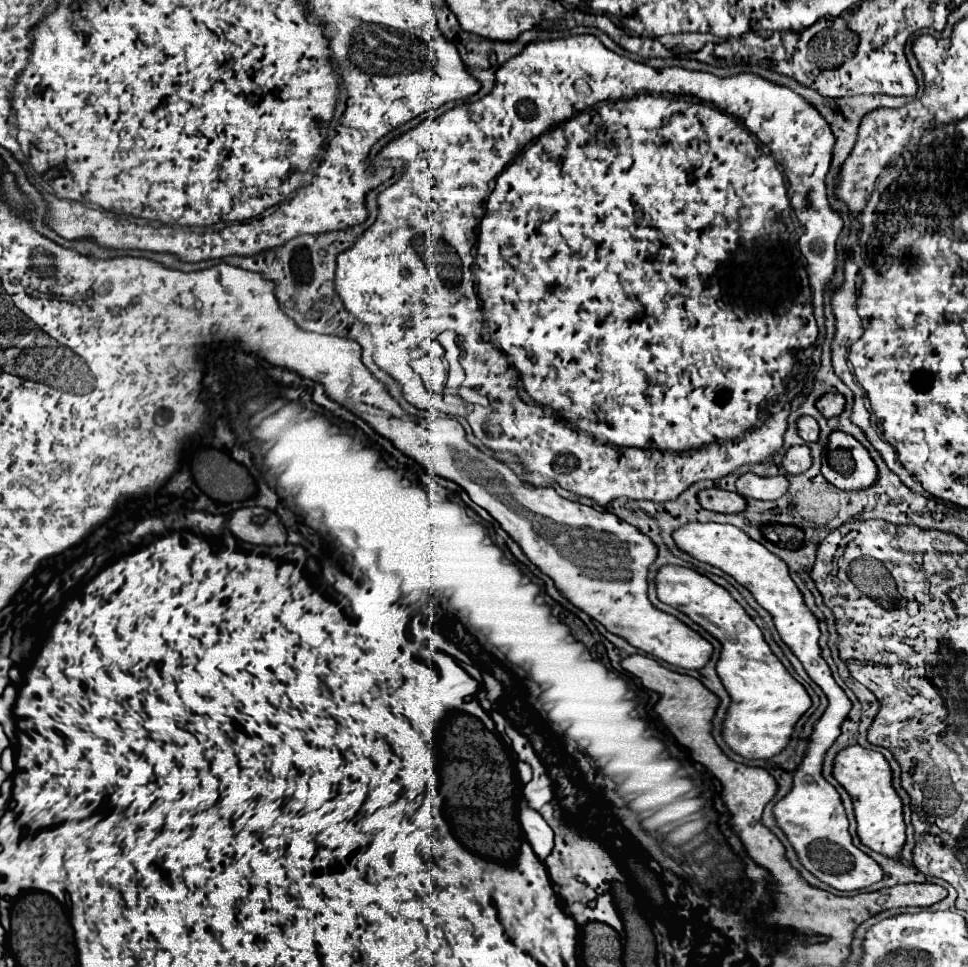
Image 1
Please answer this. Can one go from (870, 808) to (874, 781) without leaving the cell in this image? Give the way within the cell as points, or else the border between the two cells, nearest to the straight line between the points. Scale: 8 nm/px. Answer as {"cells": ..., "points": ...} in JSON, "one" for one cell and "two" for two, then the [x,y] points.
{"cells":"one","points":[[865,799]]}

